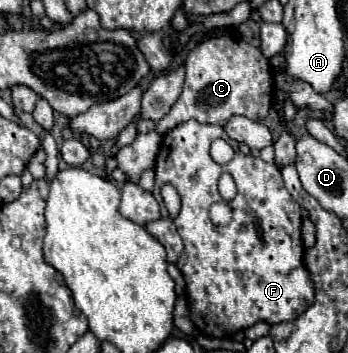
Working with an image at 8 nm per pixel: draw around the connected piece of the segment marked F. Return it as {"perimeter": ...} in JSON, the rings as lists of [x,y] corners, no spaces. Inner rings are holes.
{"perimeter":[[[194,119],[180,123],[172,131],[168,131],[162,139],[162,147],[158,151],[158,159],[154,165],[156,173],[156,185],[154,185],[154,197],[160,203],[162,217],[168,217],[168,211],[164,207],[160,189],[164,185],[172,185],[182,201],[182,209],[178,217],[174,219],[174,225],[178,227],[178,233],[182,235],[184,241],[184,253],[180,255],[176,267],[182,271],[184,281],[186,281],[186,295],[188,295],[188,305],[190,305],[190,319],[192,323],[210,337],[232,337],[238,331],[244,331],[252,327],[258,321],[264,321],[268,325],[276,325],[282,321],[292,321],[298,317],[306,307],[314,301],[314,289],[310,275],[304,267],[304,243],[300,235],[300,205],[290,197],[290,193],[284,187],[282,175],[276,163],[266,163],[260,157],[244,155],[238,149],[238,143],[232,141],[222,125],[210,125],[210,123],[198,123]],[[214,139],[224,139],[232,149],[234,149],[234,159],[226,165],[218,165],[210,157],[210,143]],[[222,171],[230,173],[236,181],[238,193],[230,201],[232,207],[232,221],[226,227],[214,225],[208,217],[210,205],[222,201],[218,195],[218,177]],[[254,221],[260,223],[264,229],[262,237],[254,229]]]}

